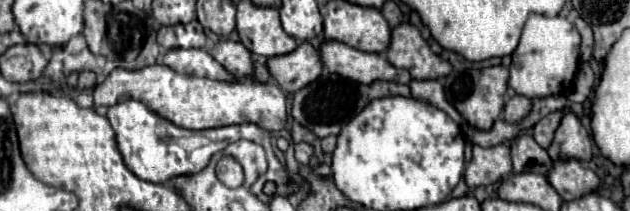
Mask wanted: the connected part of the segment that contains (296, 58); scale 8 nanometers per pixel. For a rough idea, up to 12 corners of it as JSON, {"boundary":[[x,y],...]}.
{"boundary":[[301,43],[271,57],[277,85],[295,93],[323,73],[319,51]]}

